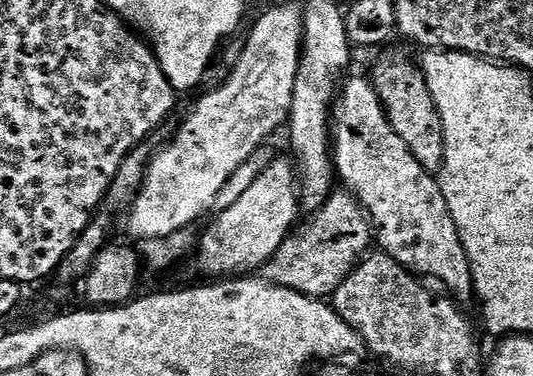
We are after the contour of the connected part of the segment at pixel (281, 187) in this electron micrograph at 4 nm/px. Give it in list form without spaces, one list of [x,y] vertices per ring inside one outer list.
[[[278,156],[274,159],[262,171],[259,179],[255,179],[255,183],[251,183],[251,187],[247,187],[247,191],[243,191],[243,195],[239,195],[235,203],[231,203],[231,207],[216,214],[218,217],[202,235],[197,265],[203,272],[213,276],[210,278],[229,279],[242,271],[260,270],[293,232],[299,221],[297,209],[302,208],[299,196],[299,170],[296,164],[286,157]]]

